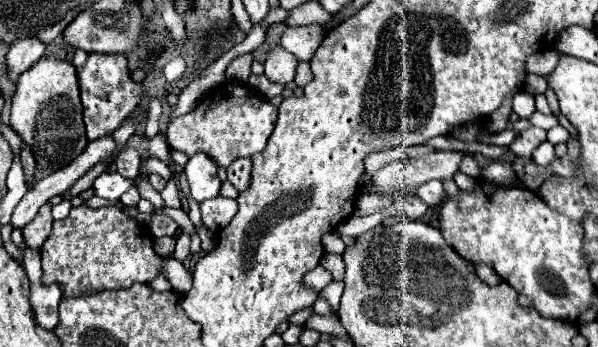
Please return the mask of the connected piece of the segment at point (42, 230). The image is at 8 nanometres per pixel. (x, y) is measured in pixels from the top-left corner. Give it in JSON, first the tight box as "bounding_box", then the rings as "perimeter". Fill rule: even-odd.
{"bounding_box":[23,204,53,248],"perimeter":[[[45,204],[39,208],[37,216],[23,228],[23,238],[25,238],[25,244],[31,246],[31,248],[39,248],[49,232],[51,232],[51,226],[53,226],[53,216],[51,216],[51,204]]]}

